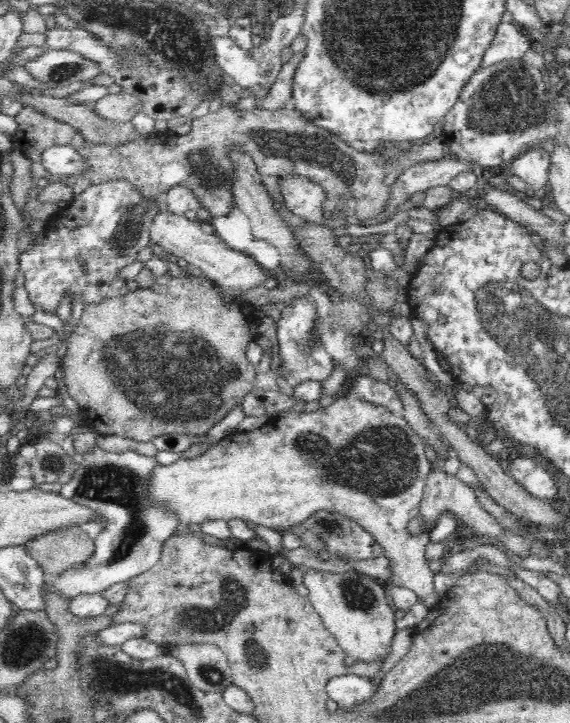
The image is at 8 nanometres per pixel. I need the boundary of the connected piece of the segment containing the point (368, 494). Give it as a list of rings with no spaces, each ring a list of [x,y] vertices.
[[[344,397],[323,409],[278,417],[252,431],[231,431],[215,447],[194,458],[180,458],[170,466],[158,463],[148,480],[146,497],[154,507],[170,509],[178,522],[186,525],[242,519],[280,534],[302,525],[319,510],[344,515],[380,543],[383,555],[390,562],[391,575],[387,583],[414,591],[431,609],[439,601],[439,596],[434,594],[432,581],[435,574],[425,557],[427,541],[417,539],[408,530],[410,520],[419,516],[425,483],[434,470],[424,455],[424,449],[422,439],[401,415],[392,414],[384,406]]]

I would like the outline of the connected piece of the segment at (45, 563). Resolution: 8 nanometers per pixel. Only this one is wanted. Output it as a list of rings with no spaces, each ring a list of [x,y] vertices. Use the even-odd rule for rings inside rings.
[[[74,525],[54,528],[22,544],[41,566],[46,577],[62,574],[71,566],[82,564],[94,551],[94,540]]]

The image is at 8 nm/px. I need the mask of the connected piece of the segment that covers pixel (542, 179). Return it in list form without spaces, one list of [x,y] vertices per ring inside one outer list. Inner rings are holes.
[[[536,146],[514,158],[509,172],[524,181],[528,189],[541,196],[545,193],[549,180],[550,165],[551,157],[548,152],[542,146]]]

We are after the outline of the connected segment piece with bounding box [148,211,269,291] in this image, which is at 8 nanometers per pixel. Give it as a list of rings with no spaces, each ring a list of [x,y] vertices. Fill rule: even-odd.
[[[165,211],[152,218],[149,234],[151,246],[158,245],[166,251],[168,257],[174,255],[178,259],[184,259],[190,265],[198,267],[203,276],[223,288],[234,288],[234,290],[242,288],[246,291],[260,286],[260,282],[264,282],[269,277],[269,274],[256,263],[254,258],[231,250],[222,239],[216,236],[215,229],[209,220],[198,219],[191,222],[184,215],[176,214],[175,216]]]

